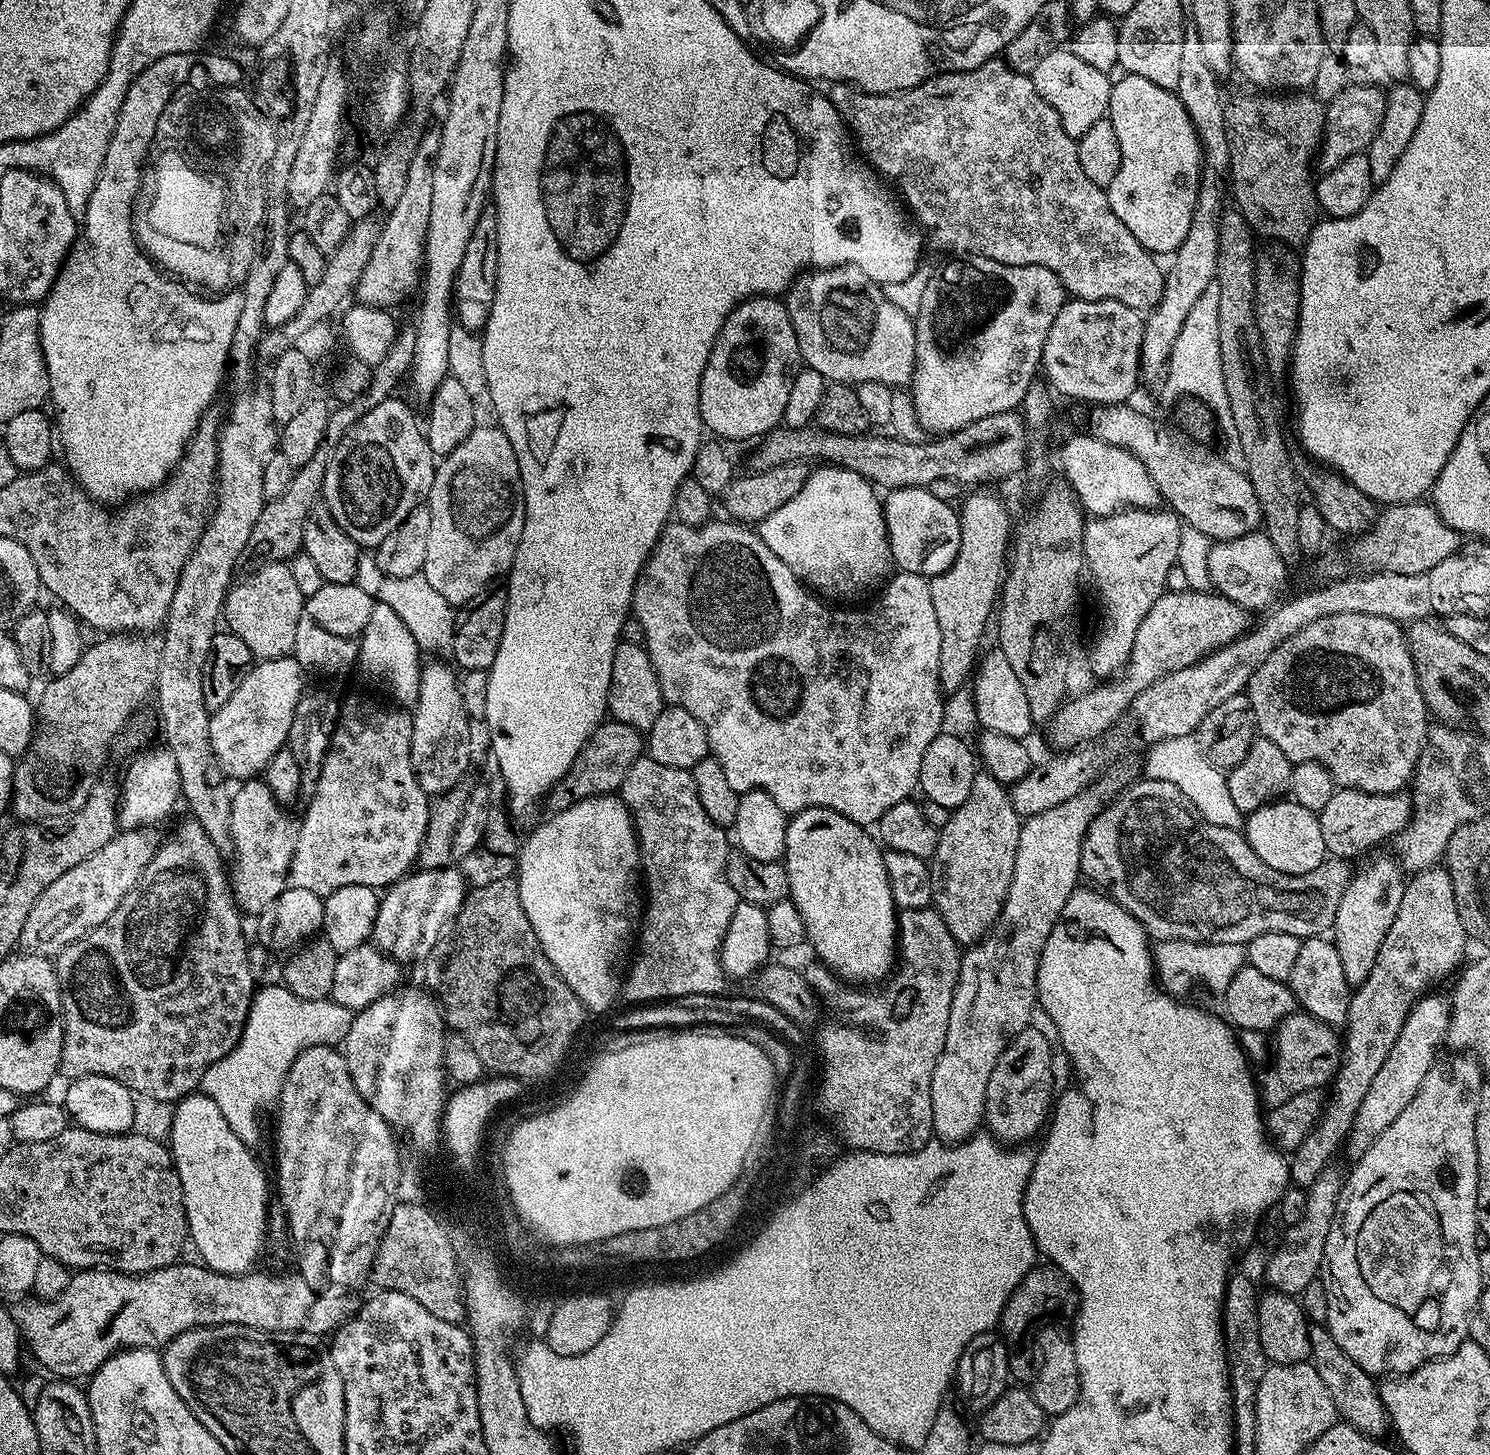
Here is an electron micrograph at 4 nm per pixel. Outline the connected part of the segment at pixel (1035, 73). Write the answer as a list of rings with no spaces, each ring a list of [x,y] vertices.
[[[1061,46],[1055,48],[1038,66],[1034,66],[1031,72],[1034,90],[1058,110],[1058,118],[1062,118],[1062,130],[1070,134],[1074,141],[1080,140],[1094,122],[1105,119],[1108,115],[1108,103],[1112,93],[1113,81],[1109,73],[1102,70],[1096,70],[1087,62],[1082,62],[1077,54],[1069,51],[1067,47]]]

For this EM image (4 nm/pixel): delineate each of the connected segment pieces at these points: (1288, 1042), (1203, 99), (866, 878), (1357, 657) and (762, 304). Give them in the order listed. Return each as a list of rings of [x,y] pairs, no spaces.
[[[1297,1010],[1276,1025],[1275,1036],[1272,1065],[1258,1076],[1260,1098],[1268,1108],[1282,1106],[1282,1102],[1294,1098],[1294,1094],[1315,1092],[1323,1089],[1323,1084],[1324,1087],[1331,1085],[1342,1055],[1342,1036],[1333,1025]]]
[[[1185,21],[1182,42],[1181,73],[1178,86],[1174,89],[1183,108],[1190,116],[1200,140],[1203,167],[1216,164],[1216,168],[1231,171],[1232,152],[1229,150],[1228,135],[1225,133],[1224,97],[1220,92],[1220,78],[1207,65],[1203,56],[1202,42],[1199,41],[1198,28],[1192,21]]]
[[[807,808],[806,810],[795,813],[795,815],[789,819],[788,829],[786,830],[786,846],[784,847],[784,854],[782,857],[784,869],[788,871],[788,877],[790,878],[790,890],[788,894],[792,901],[792,905],[798,910],[798,914],[802,914],[804,934],[807,943],[809,945],[812,943],[812,948],[816,951],[815,959],[819,961],[819,963],[825,964],[831,972],[835,972],[841,980],[851,982],[856,986],[872,986],[868,984],[876,984],[879,980],[880,983],[887,981],[898,960],[898,909],[892,897],[890,882],[886,874],[884,852],[882,851],[881,845],[874,839],[874,836],[874,841],[872,841],[872,836],[868,832],[871,831],[869,831],[865,825],[850,822],[850,818],[846,818],[834,810]]]
[[[1330,614],[1326,618],[1318,618],[1318,622],[1310,622],[1298,634],[1286,638],[1282,646],[1278,646],[1262,663],[1256,667],[1254,674],[1248,679],[1246,694],[1250,698],[1250,706],[1254,710],[1257,733],[1263,739],[1274,742],[1282,754],[1292,764],[1302,762],[1318,762],[1325,768],[1332,780],[1340,788],[1353,788],[1370,794],[1390,794],[1403,792],[1409,787],[1416,771],[1416,763],[1428,742],[1430,731],[1430,713],[1422,698],[1422,690],[1418,686],[1418,674],[1414,670],[1414,658],[1408,649],[1408,637],[1405,629],[1397,621],[1390,618],[1378,618],[1378,614]]]
[[[753,296],[733,308],[720,328],[700,383],[700,418],[705,429],[721,441],[763,438],[781,423],[792,400],[796,371],[802,368],[798,338],[790,322],[788,305],[776,296]]]

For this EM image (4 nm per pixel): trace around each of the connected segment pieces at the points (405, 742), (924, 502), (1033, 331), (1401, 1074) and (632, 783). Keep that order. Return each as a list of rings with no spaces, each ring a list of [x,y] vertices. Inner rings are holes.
[[[312,690],[305,691],[304,695],[301,696],[298,706],[296,707],[296,713],[294,714],[294,722],[290,726],[290,734],[288,735],[288,744],[294,750],[294,754],[300,758],[302,765],[302,772],[305,777],[308,776],[312,779],[312,797],[308,800],[308,809],[304,812],[304,817],[301,820],[295,820],[291,816],[291,811],[286,810],[285,805],[280,804],[274,798],[274,794],[268,789],[267,784],[264,783],[263,779],[260,778],[249,778],[239,785],[240,789],[233,791],[231,793],[232,798],[232,813],[228,819],[228,835],[230,837],[231,843],[236,844],[236,861],[230,864],[230,889],[232,891],[233,897],[236,901],[236,907],[240,909],[241,913],[252,914],[260,913],[266,906],[270,906],[270,902],[274,902],[274,898],[278,898],[278,894],[286,894],[286,890],[310,890],[314,894],[326,897],[330,894],[334,894],[334,890],[342,890],[342,886],[370,886],[377,890],[387,889],[389,886],[396,883],[397,880],[403,878],[403,876],[409,875],[413,871],[414,865],[420,859],[420,847],[424,841],[424,835],[428,829],[428,809],[430,807],[430,796],[424,793],[424,788],[420,785],[420,780],[418,777],[418,769],[412,764],[412,717],[403,707],[391,706],[392,708],[387,708],[384,704],[375,704],[372,700],[363,700],[360,696],[335,696],[332,692],[312,692]]]
[[[894,488],[887,496],[883,501],[884,521],[895,567],[929,578],[945,572],[954,562],[960,545],[957,509],[951,503],[940,501],[928,488]]]
[[[964,256],[952,258],[948,265],[929,282],[920,296],[920,309],[914,312],[916,325],[916,373],[912,376],[912,408],[916,411],[916,420],[928,431],[928,434],[951,434],[960,428],[978,422],[978,418],[990,418],[990,414],[1015,412],[1021,407],[1027,391],[1037,379],[1038,369],[1044,359],[1046,334],[1050,334],[1050,326],[1054,326],[1054,318],[1058,318],[1058,310],[1066,302],[1064,284],[1050,269],[1042,266],[1010,266],[1002,262],[994,262],[981,256]]]
[[[1425,994],[1417,1000],[1410,1010],[1406,1022],[1402,1026],[1402,1034],[1398,1034],[1398,1042],[1390,1050],[1386,1062],[1378,1070],[1374,1082],[1370,1082],[1370,1090],[1366,1090],[1366,1098],[1362,1098],[1362,1106],[1358,1106],[1358,1114],[1352,1123],[1352,1129],[1346,1141],[1346,1152],[1352,1158],[1359,1158],[1370,1150],[1370,1146],[1410,1106],[1414,1094],[1418,1094],[1418,1086],[1422,1086],[1422,1078],[1430,1070],[1430,1066],[1436,1063],[1440,1043],[1445,1043],[1448,1034],[1448,1017],[1450,1015],[1450,1004],[1447,999],[1440,996]]]
[[[647,754],[641,755],[634,766],[626,770],[626,782],[622,782],[618,795],[632,815],[636,840],[640,843],[640,867],[646,881],[646,907],[638,929],[638,951],[636,961],[634,956],[624,977],[623,999],[628,999],[629,1005],[639,1006],[673,1001],[678,996],[690,994],[721,995],[725,991],[726,977],[720,964],[720,947],[738,903],[734,886],[730,886],[726,874],[729,833],[702,810],[698,786],[694,786],[689,769],[662,766],[662,762],[654,762]]]

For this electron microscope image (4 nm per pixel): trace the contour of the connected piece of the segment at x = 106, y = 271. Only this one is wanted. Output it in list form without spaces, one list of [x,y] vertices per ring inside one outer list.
[[[186,52],[172,53],[166,58],[158,58],[158,62],[154,62],[146,70],[142,70],[137,76],[132,79],[132,85],[126,90],[126,102],[122,102],[122,110],[118,114],[118,126],[114,130],[114,134],[110,138],[110,146],[106,150],[106,162],[102,162],[102,174],[98,174],[98,182],[94,194],[90,194],[90,202],[84,207],[84,215],[82,217],[82,227],[79,229],[76,243],[72,245],[69,250],[64,264],[60,267],[60,273],[56,279],[56,285],[52,287],[48,297],[42,302],[40,308],[40,345],[42,346],[42,354],[46,362],[46,370],[50,378],[50,396],[54,400],[57,407],[57,416],[54,421],[55,431],[58,433],[58,444],[64,447],[63,463],[66,465],[72,477],[81,488],[85,489],[93,500],[105,506],[119,506],[129,498],[135,498],[141,494],[147,494],[160,487],[169,476],[176,470],[176,463],[184,456],[184,447],[188,445],[189,440],[192,439],[193,432],[196,431],[198,422],[203,418],[204,413],[213,407],[212,399],[216,396],[216,391],[220,388],[220,383],[226,380],[226,369],[230,364],[230,351],[232,343],[234,342],[234,326],[238,326],[238,314],[242,314],[242,295],[239,291],[228,292],[228,300],[216,300],[216,304],[204,304],[204,300],[192,300],[192,296],[188,296],[188,292],[180,292],[180,288],[174,287],[173,284],[164,284],[164,280],[160,280],[160,276],[156,276],[156,272],[152,272],[152,268],[148,268],[148,260],[144,260],[144,256],[140,256],[140,252],[136,252],[134,243],[128,231],[127,214],[130,212],[128,207],[128,199],[130,199],[130,190],[136,187],[136,176],[140,176],[140,160],[144,160],[144,148],[148,148],[148,140],[152,140],[152,128],[162,128],[162,121],[160,121],[160,108],[164,108],[164,100],[168,100],[168,91],[188,73],[188,67],[193,57]]]

